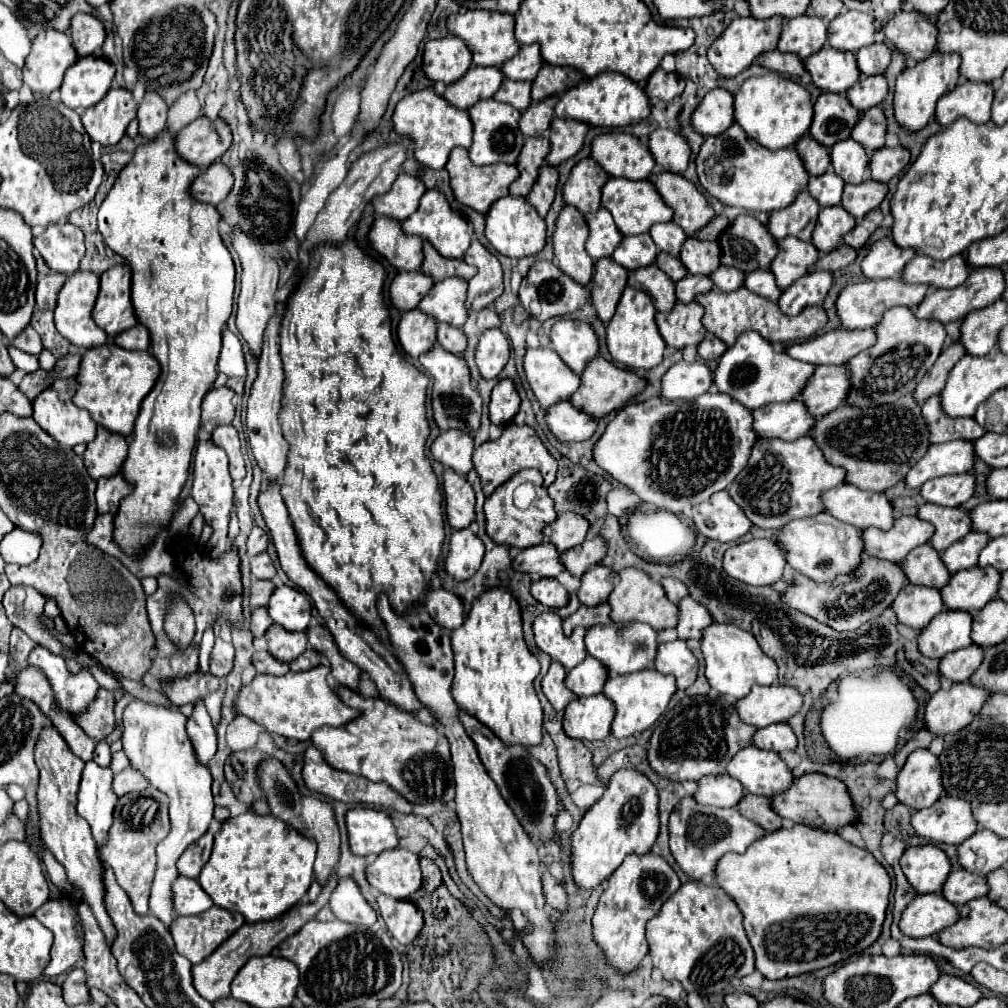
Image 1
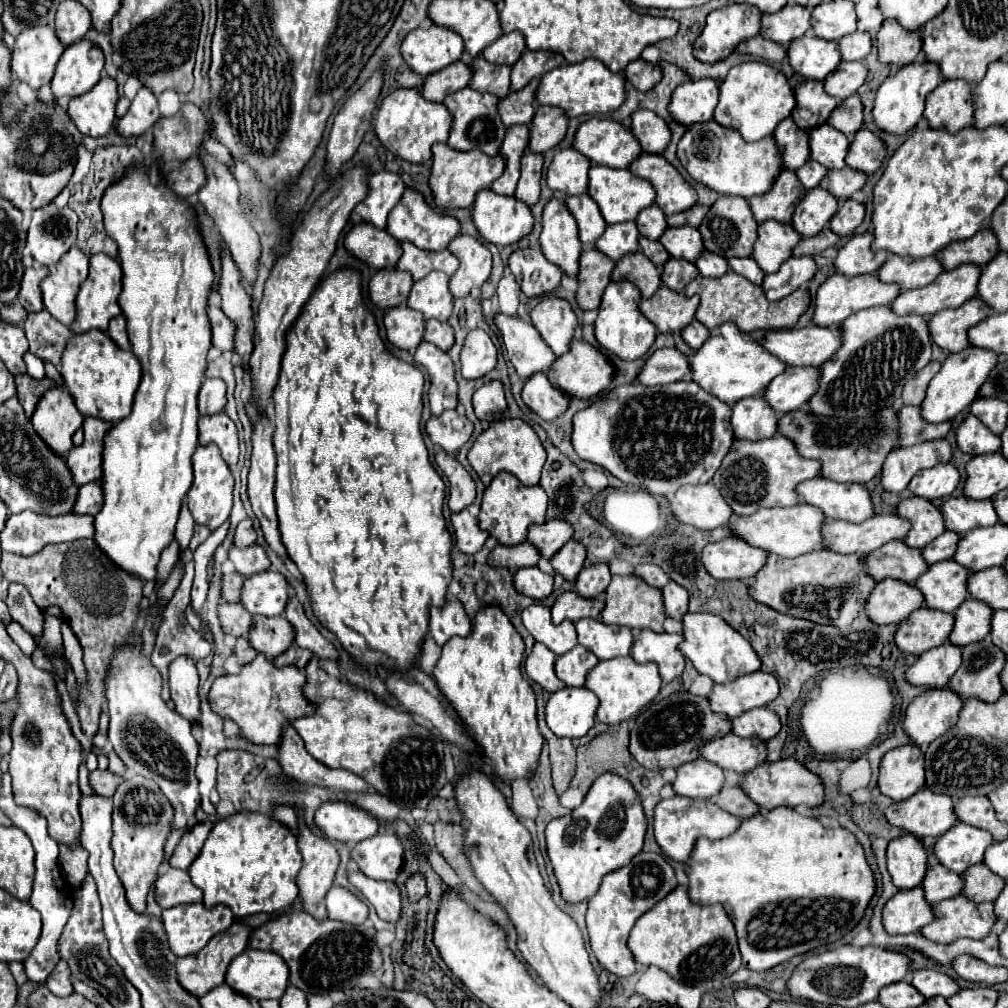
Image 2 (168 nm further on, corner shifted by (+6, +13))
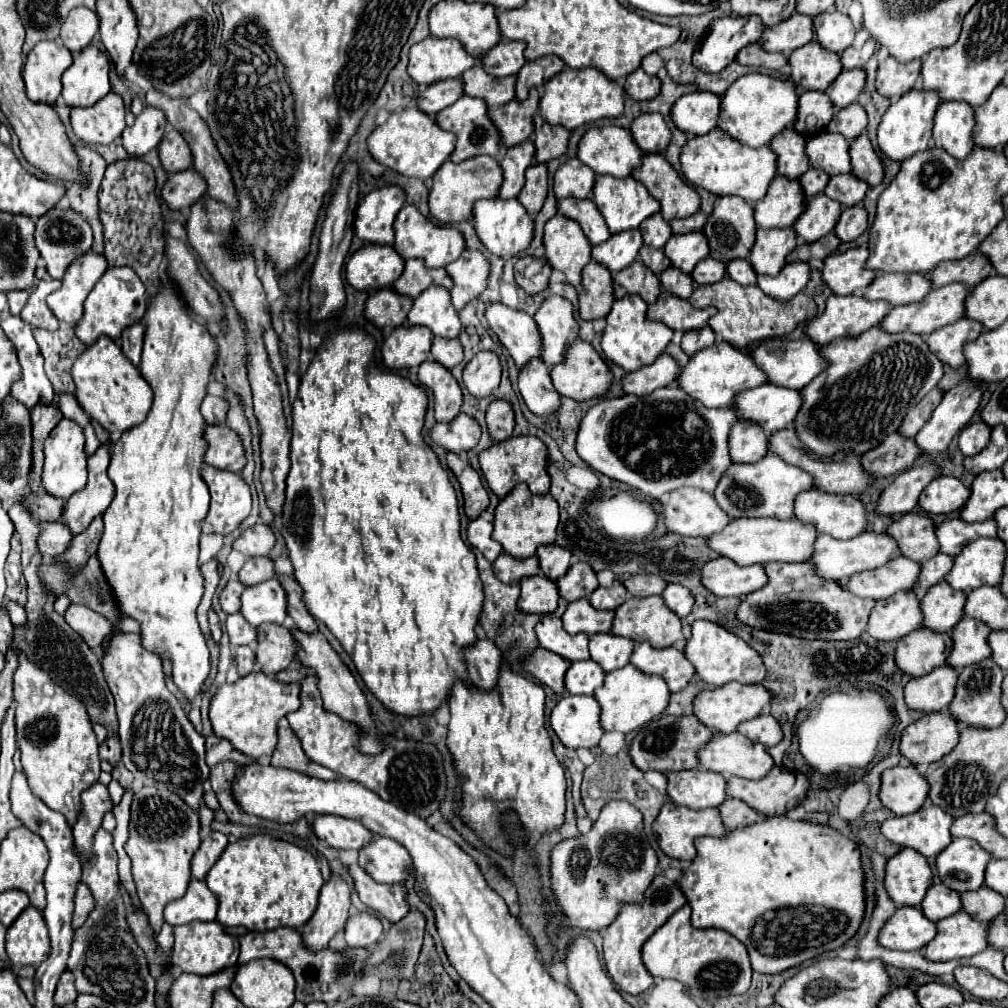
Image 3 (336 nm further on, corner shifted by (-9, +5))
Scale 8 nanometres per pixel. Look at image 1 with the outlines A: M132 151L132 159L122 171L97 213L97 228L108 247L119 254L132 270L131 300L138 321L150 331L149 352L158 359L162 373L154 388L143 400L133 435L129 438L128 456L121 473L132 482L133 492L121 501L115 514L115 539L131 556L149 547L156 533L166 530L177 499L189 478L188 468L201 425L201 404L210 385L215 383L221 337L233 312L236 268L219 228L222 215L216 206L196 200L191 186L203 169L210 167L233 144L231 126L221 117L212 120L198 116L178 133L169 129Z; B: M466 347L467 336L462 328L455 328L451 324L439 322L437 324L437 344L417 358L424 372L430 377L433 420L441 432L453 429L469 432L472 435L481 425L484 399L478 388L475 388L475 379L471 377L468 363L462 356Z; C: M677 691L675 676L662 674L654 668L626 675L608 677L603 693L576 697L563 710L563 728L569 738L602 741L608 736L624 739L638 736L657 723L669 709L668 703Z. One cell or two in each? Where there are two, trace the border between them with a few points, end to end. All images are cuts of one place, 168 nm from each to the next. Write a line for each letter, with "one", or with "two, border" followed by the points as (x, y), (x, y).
A: two, border (175, 133), (174, 142), (177, 153), (183, 159), (202, 169)
B: two, border (437, 343), (444, 349), (461, 355)
C: two, border (602, 693), (610, 698), (615, 705), (615, 714), (610, 727), (611, 734)

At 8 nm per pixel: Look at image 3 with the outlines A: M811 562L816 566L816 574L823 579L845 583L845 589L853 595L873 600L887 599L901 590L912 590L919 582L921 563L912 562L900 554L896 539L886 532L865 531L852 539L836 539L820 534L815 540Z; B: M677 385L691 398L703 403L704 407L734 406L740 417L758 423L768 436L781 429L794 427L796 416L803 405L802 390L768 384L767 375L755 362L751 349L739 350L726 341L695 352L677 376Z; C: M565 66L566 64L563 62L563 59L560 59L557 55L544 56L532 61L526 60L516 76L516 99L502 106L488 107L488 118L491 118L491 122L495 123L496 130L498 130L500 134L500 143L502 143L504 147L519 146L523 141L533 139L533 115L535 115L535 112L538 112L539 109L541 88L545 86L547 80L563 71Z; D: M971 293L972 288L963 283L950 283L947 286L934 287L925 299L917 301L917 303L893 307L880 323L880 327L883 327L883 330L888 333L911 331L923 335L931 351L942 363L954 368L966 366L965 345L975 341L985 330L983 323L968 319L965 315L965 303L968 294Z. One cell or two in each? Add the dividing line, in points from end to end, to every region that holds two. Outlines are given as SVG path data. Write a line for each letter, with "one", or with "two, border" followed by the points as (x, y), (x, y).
A: two, border (899, 554), (893, 556), (880, 566), (853, 574), (844, 582)
B: two, border (767, 384), (764, 383), (743, 390), (735, 397), (734, 405)
C: two, border (540, 89), (534, 87), (525, 98), (522, 100), (516, 99)
D: two, border (965, 317), (962, 316), (952, 323), (944, 324), (925, 336)

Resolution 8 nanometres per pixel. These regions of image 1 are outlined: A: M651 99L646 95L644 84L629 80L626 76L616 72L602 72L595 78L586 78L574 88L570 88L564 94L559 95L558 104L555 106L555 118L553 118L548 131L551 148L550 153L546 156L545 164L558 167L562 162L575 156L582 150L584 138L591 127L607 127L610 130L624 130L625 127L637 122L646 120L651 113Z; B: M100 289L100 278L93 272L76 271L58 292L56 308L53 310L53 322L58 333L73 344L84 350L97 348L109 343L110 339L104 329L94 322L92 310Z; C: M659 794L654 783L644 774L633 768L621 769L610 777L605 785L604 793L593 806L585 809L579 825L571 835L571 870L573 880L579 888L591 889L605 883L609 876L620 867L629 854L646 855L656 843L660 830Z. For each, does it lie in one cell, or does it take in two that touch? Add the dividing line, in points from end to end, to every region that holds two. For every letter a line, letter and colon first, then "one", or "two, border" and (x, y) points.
A: two, border (555, 117), (580, 119), (590, 127)
B: one
C: one

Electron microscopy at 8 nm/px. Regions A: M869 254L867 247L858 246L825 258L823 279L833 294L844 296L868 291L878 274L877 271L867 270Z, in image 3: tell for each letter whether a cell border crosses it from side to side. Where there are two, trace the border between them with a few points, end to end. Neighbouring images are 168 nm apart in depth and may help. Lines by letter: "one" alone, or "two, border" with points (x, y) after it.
A: one

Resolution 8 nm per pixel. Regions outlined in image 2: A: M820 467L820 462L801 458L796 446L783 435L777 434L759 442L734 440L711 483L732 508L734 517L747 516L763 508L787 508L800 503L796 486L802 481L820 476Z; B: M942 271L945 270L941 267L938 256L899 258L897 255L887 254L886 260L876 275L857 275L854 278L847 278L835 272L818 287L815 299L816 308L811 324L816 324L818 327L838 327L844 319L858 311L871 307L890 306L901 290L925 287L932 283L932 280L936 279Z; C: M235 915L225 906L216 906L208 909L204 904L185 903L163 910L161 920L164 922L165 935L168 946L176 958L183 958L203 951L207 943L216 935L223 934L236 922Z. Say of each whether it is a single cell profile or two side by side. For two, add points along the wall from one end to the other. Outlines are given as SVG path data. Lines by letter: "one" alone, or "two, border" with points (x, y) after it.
A: one
B: two, border (876, 275), (880, 281), (891, 282), (897, 285), (900, 290)
C: one

